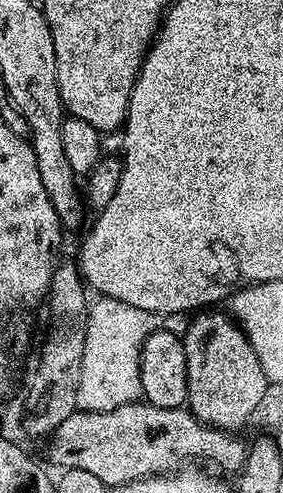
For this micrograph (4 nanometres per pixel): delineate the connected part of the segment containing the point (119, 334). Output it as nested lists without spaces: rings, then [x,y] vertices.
[[[100,296],[98,299],[90,302],[89,308],[85,314],[85,322],[82,326],[83,338],[85,339],[85,359],[81,359],[81,383],[77,383],[77,403],[79,409],[85,412],[109,412],[113,411],[117,407],[125,407],[129,403],[140,400],[143,396],[143,388],[141,387],[141,351],[143,350],[143,344],[145,339],[150,333],[155,333],[159,329],[168,329],[170,333],[183,334],[187,330],[188,318],[181,313],[150,313],[149,311],[141,311],[141,307],[129,307],[127,301],[121,299],[113,299],[112,297]]]

